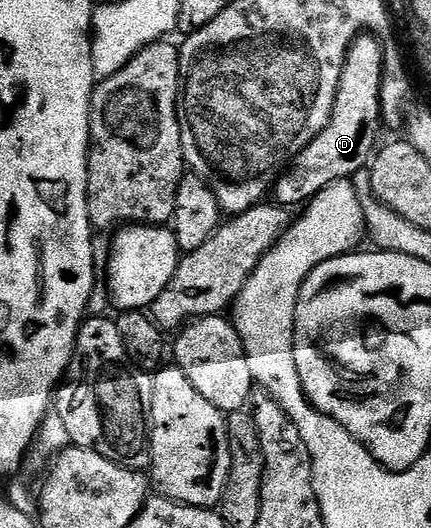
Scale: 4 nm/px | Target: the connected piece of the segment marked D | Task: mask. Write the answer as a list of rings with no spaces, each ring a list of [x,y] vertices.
[[[361,35],[355,39],[346,54],[328,125],[283,170],[272,188],[279,206],[303,206],[332,181],[351,178],[355,171],[367,166],[375,150],[378,123],[382,121],[381,85],[385,64],[383,46],[375,36]]]

